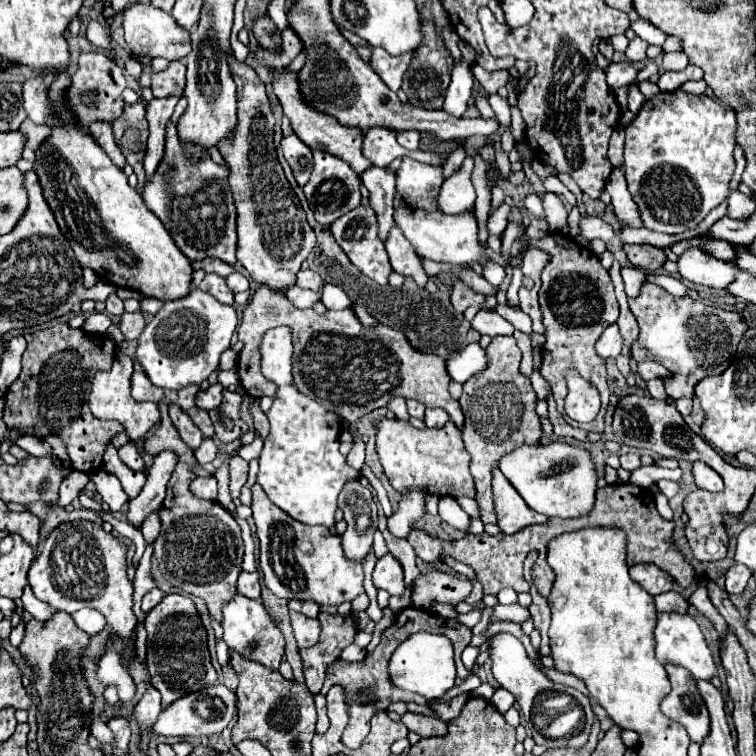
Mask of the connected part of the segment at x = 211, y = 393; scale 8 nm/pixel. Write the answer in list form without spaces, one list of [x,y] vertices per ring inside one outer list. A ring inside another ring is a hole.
[[[220,383],[210,385],[206,391],[200,391],[200,393],[196,395],[196,405],[198,405],[200,409],[204,409],[204,411],[216,409],[216,407],[222,403],[222,391],[224,391],[224,387],[222,387]]]

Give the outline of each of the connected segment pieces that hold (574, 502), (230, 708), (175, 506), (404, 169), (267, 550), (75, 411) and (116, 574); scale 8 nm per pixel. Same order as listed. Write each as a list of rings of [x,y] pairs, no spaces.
[[[564,441],[520,445],[498,461],[500,471],[514,485],[526,505],[546,517],[582,517],[592,511],[596,501],[596,465],[588,449]]]
[[[226,685],[204,687],[202,691],[190,693],[166,707],[154,725],[154,733],[164,737],[210,737],[222,733],[236,715],[236,703],[236,691],[228,689]]]
[[[158,405],[162,411],[160,427],[154,435],[150,435],[144,443],[144,451],[156,457],[162,451],[174,451],[178,455],[178,467],[168,483],[168,495],[158,511],[160,515],[160,535],[154,541],[154,557],[158,559],[158,567],[162,575],[184,593],[192,593],[206,601],[210,615],[220,621],[222,605],[236,595],[236,579],[242,571],[242,555],[244,543],[240,537],[240,527],[234,517],[214,501],[196,499],[190,493],[190,481],[196,477],[190,467],[196,463],[196,457],[190,447],[178,437],[176,427],[170,423],[168,407]]]
[[[402,157],[402,165],[396,171],[396,195],[394,195],[394,223],[400,227],[404,237],[412,243],[420,257],[452,263],[452,265],[474,265],[478,263],[484,247],[478,241],[478,223],[470,211],[458,215],[446,215],[438,207],[440,187],[444,183],[442,167],[426,165],[410,157]]]
[[[258,483],[252,485],[252,511],[260,539],[260,567],[274,595],[282,599],[312,599],[318,605],[340,605],[364,593],[362,567],[344,557],[338,535],[332,535],[326,527],[310,527],[290,519],[290,515],[270,503]]]
[[[54,323],[44,329],[24,333],[28,347],[22,355],[22,373],[6,395],[4,421],[8,429],[20,435],[58,435],[68,451],[72,469],[96,471],[102,467],[102,455],[114,435],[124,427],[118,421],[96,419],[88,407],[90,381],[98,369],[110,369],[116,345],[106,335],[92,335],[82,329],[70,329],[66,323]]]
[[[90,521],[72,523],[68,529],[54,529],[46,543],[42,545],[42,553],[36,555],[28,583],[34,595],[54,609],[74,613],[86,605],[98,609],[106,615],[108,625],[122,637],[122,667],[128,669],[136,643],[132,641],[134,627],[138,623],[132,611],[132,581],[126,575],[126,545],[122,545],[112,533],[106,533],[100,525]]]

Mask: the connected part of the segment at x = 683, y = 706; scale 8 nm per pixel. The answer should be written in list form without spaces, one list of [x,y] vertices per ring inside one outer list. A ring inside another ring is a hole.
[[[666,663],[666,671],[672,691],[662,701],[662,713],[682,723],[694,743],[702,743],[710,731],[710,717],[706,703],[698,693],[696,679],[684,667],[672,663]]]

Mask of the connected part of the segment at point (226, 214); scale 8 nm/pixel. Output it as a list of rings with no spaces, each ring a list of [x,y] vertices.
[[[168,123],[166,129],[166,151],[164,157],[148,177],[142,197],[148,209],[162,221],[162,225],[172,235],[178,249],[190,259],[216,257],[228,265],[234,265],[236,259],[236,207],[234,197],[228,185],[230,169],[226,165],[214,163],[210,155],[190,163],[190,155],[198,155],[198,147],[186,147],[178,139],[174,123]]]

